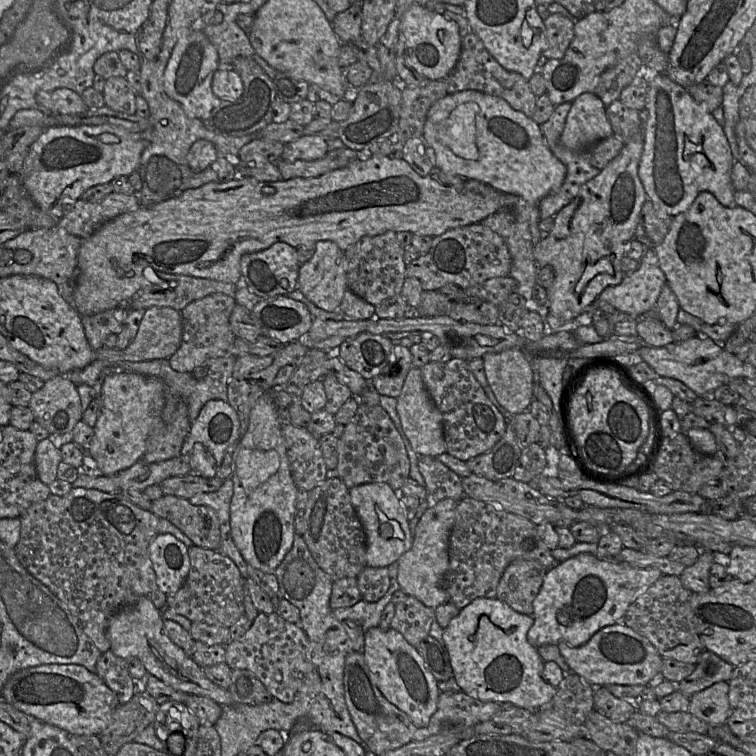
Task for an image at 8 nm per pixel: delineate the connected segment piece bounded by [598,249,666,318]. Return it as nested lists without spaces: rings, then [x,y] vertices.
[[[646,249],[638,269],[625,273],[619,284],[606,287],[598,299],[608,302],[619,312],[642,318],[654,311],[665,284],[665,274],[658,265],[656,252]]]

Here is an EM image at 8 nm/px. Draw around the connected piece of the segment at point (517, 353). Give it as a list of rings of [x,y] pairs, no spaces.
[[[522,349],[486,353],[482,357],[487,381],[497,401],[511,414],[527,411],[534,399],[534,373]]]

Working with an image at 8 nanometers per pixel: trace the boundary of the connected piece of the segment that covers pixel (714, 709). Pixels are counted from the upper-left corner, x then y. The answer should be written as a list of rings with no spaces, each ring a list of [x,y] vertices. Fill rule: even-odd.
[[[725,681],[689,697],[688,712],[711,726],[726,724],[729,710],[729,683]]]

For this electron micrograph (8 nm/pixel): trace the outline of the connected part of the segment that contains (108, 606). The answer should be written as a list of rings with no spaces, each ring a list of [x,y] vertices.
[[[73,487],[64,496],[51,494],[46,500],[33,504],[19,518],[20,538],[14,548],[19,562],[68,607],[83,632],[102,653],[110,650],[106,636],[108,623],[122,607],[133,605],[141,597],[150,599],[160,610],[167,605],[168,595],[156,583],[149,556],[149,545],[159,534],[161,518],[137,507],[124,495]]]

